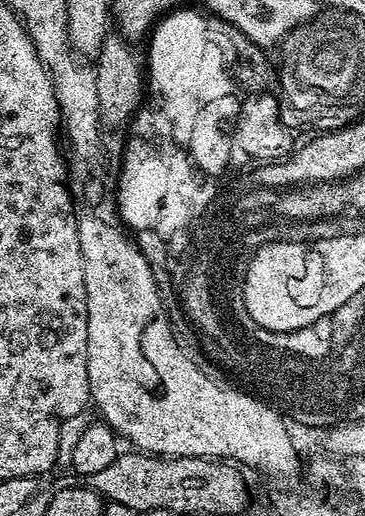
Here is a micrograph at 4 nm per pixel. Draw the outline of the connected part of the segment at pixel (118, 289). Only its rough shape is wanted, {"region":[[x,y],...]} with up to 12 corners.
{"region":[[131,238],[78,241],[90,399],[133,448],[300,467],[272,403],[172,336]]}

